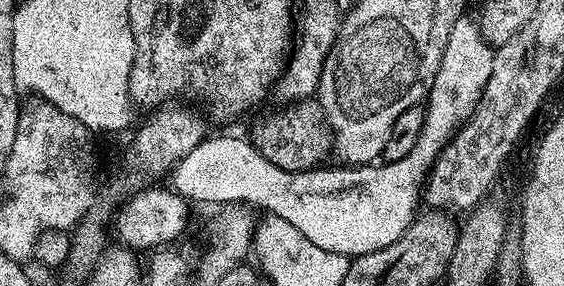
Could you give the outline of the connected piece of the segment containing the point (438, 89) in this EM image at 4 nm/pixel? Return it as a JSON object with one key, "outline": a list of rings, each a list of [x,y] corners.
{"outline":[[[460,16],[453,24],[453,32],[449,32],[449,44],[445,44],[445,56],[441,56],[441,68],[437,72],[437,76],[431,85],[429,95],[429,103],[425,109],[425,128],[421,132],[421,136],[417,136],[417,144],[413,144],[413,148],[409,152],[409,156],[405,156],[396,162],[387,162],[380,164],[368,164],[366,166],[345,166],[342,164],[336,165],[336,170],[327,170],[328,168],[316,168],[314,170],[302,170],[300,174],[291,174],[285,168],[277,168],[277,164],[273,164],[269,160],[265,160],[265,156],[261,156],[261,152],[257,149],[254,142],[243,138],[211,138],[212,136],[204,137],[201,144],[197,144],[197,148],[193,148],[193,152],[189,152],[189,156],[182,158],[175,169],[169,175],[170,189],[177,191],[182,198],[195,202],[219,202],[215,204],[242,204],[248,208],[256,208],[257,206],[268,215],[274,216],[280,222],[288,222],[293,224],[293,228],[297,228],[301,232],[301,236],[313,240],[313,244],[317,244],[317,248],[325,248],[325,252],[337,252],[343,254],[349,260],[354,260],[365,256],[369,252],[377,252],[381,248],[385,248],[389,244],[393,244],[393,240],[397,240],[403,233],[410,228],[411,223],[417,217],[418,206],[421,206],[421,195],[423,187],[427,180],[427,175],[431,172],[431,165],[437,160],[439,155],[446,146],[449,145],[455,133],[461,129],[471,119],[471,114],[477,108],[479,101],[475,99],[475,29],[479,27],[478,21],[474,17]]]}

